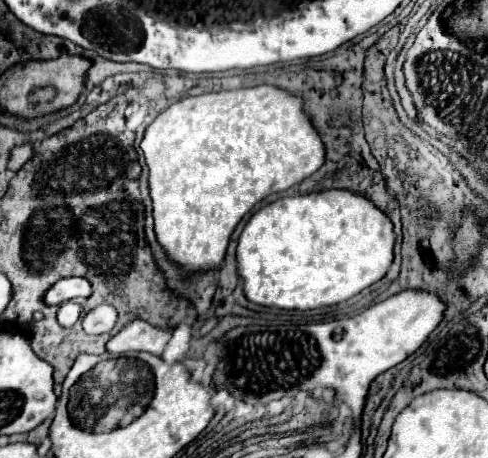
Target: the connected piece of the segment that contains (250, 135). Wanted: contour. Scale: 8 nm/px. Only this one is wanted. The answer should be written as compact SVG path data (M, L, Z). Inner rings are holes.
M275 85L183 97L161 111L145 129L141 149L149 167L157 239L171 259L189 271L219 267L233 229L255 203L301 183L325 163L325 145L309 121L301 97Z

